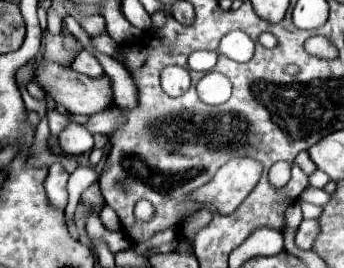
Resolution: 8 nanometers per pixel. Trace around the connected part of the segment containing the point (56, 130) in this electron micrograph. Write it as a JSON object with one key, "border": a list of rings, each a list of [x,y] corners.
{"border":[[[50,111],[48,121],[50,121],[50,133],[56,137],[68,125],[69,118],[66,114],[60,114],[58,111]]]}

